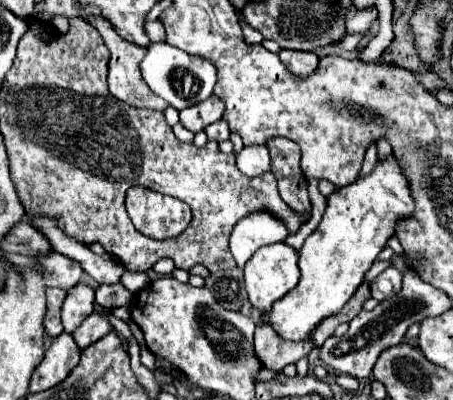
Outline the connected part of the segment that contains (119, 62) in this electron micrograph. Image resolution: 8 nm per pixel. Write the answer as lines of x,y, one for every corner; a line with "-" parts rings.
98,18
98,32
100,36
104,38
108,50
112,52
112,58
110,58
110,72
108,72
108,86
110,86
110,94
120,98
122,102
128,102
130,106
136,106
136,108
150,108
150,110
166,110
168,102
164,102
164,98
160,98
158,94
154,94
148,84
144,82
142,74
140,74
140,62
144,60
144,54
148,52
148,48
142,48
142,46
136,46
124,38
120,38
112,26
104,20
104,18

